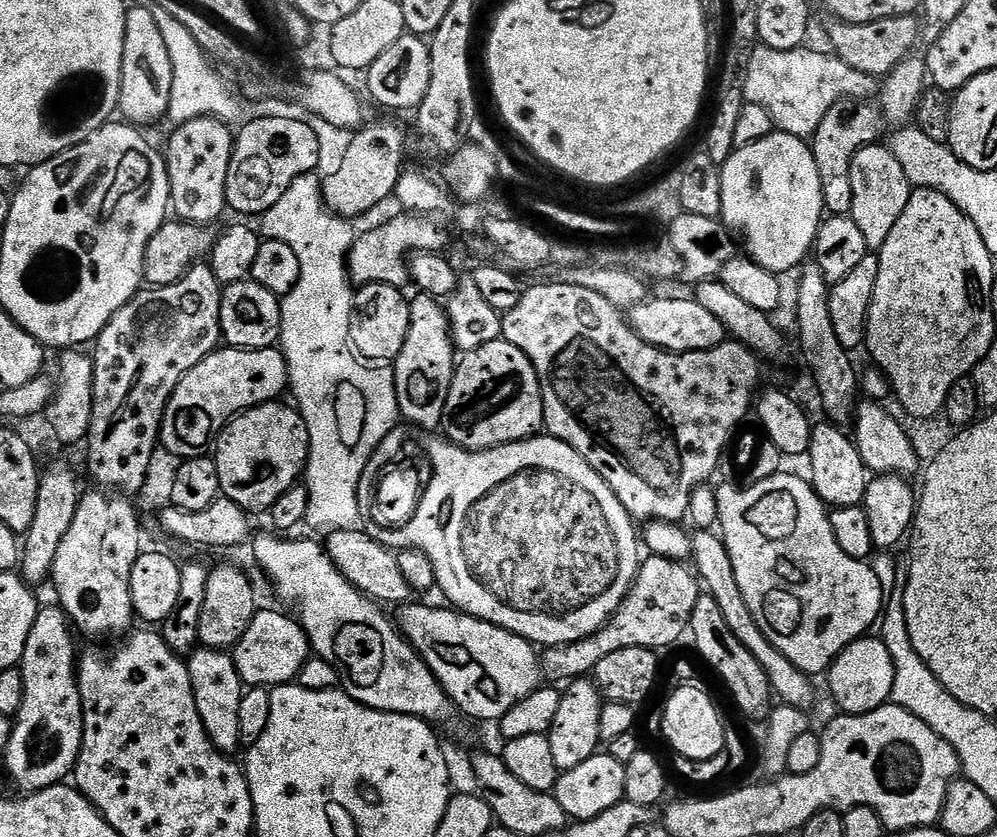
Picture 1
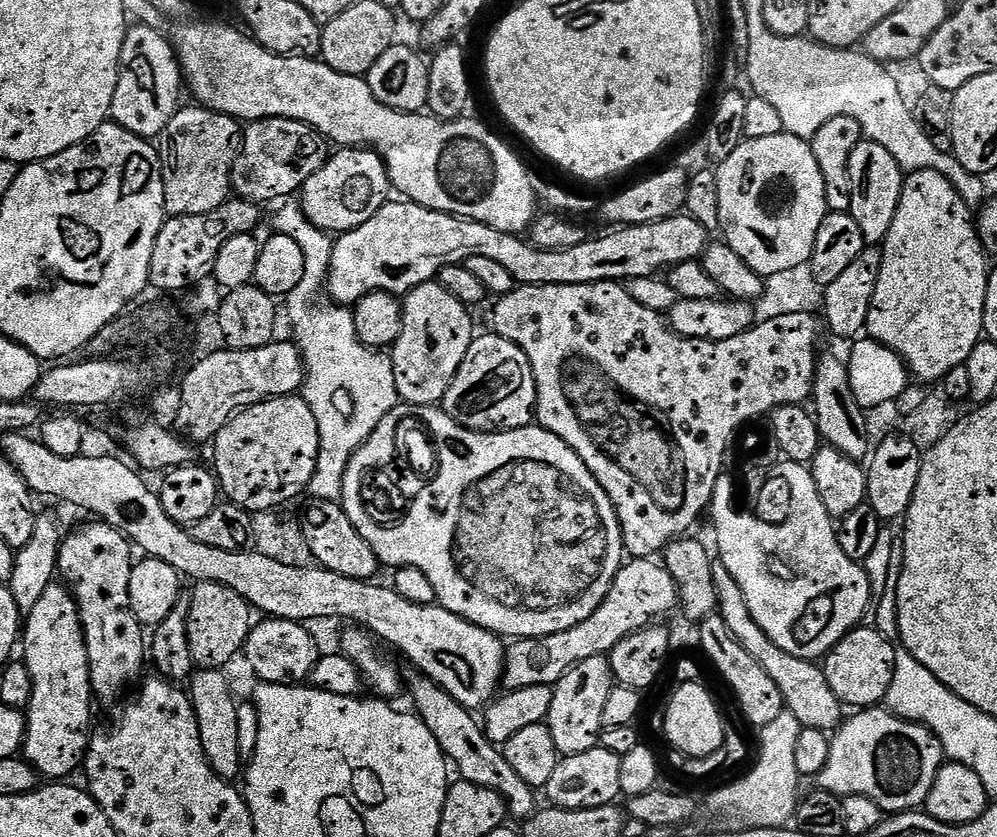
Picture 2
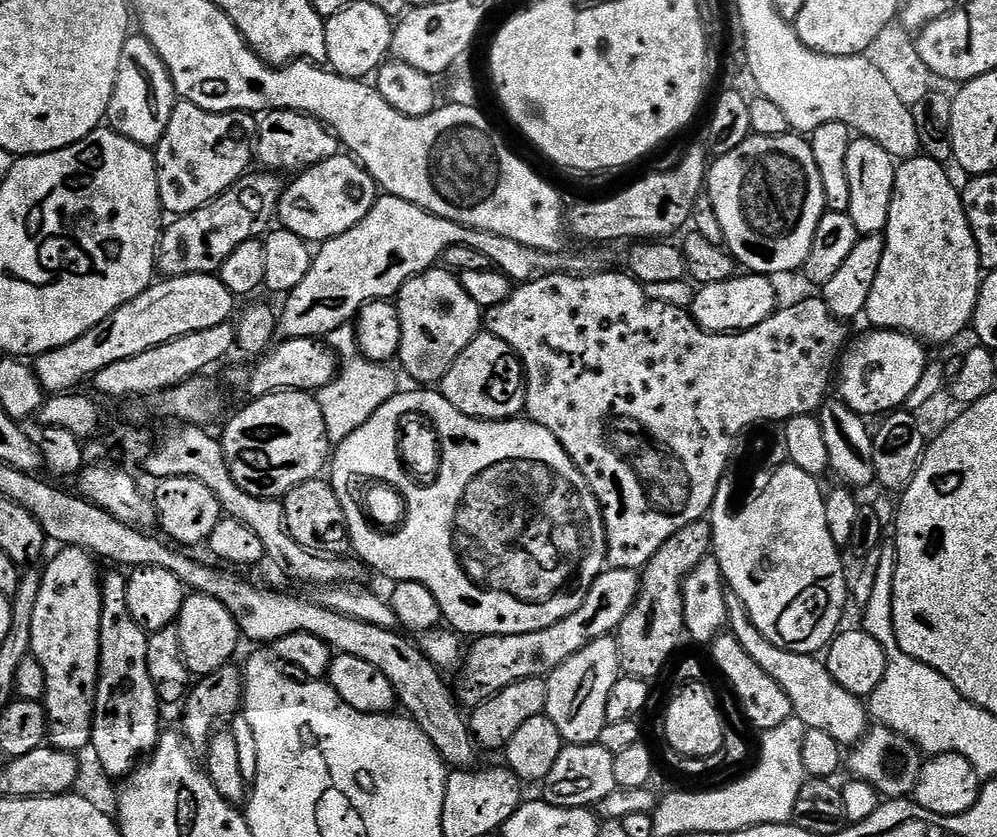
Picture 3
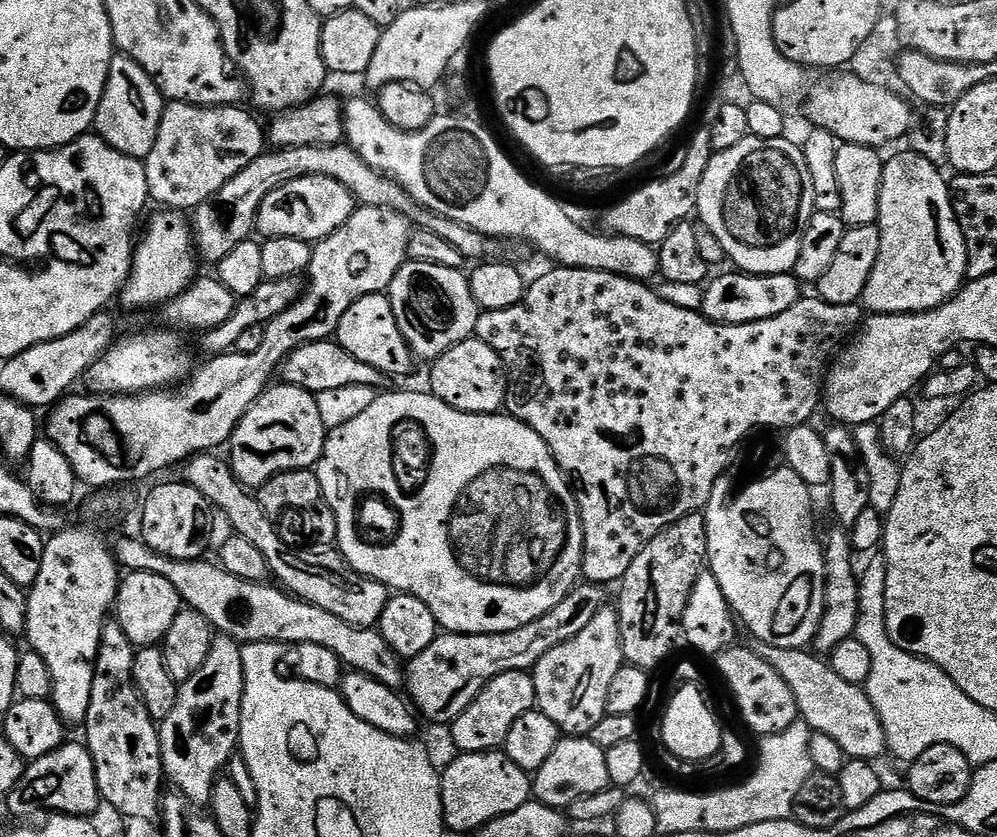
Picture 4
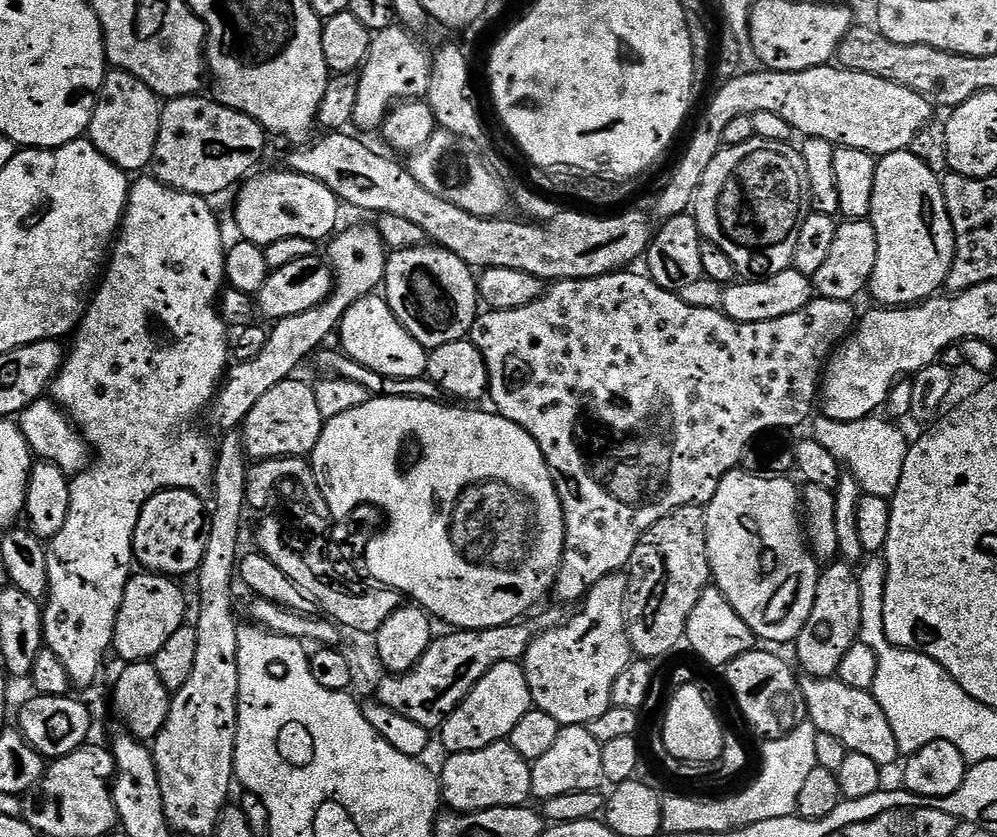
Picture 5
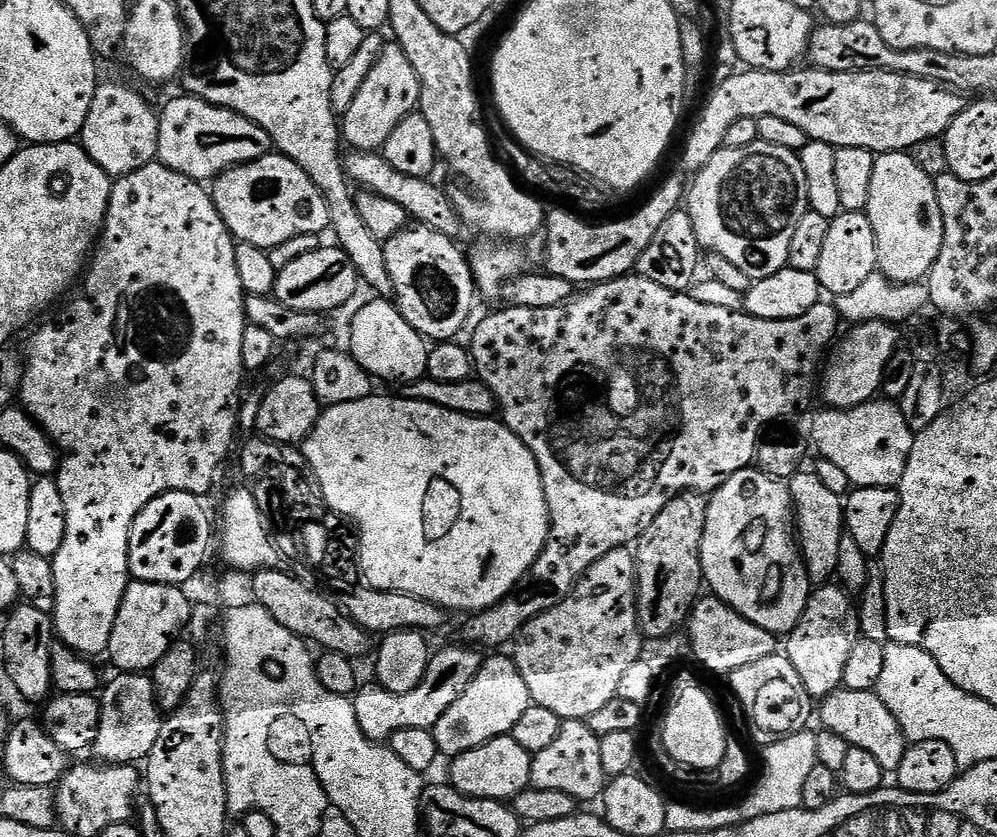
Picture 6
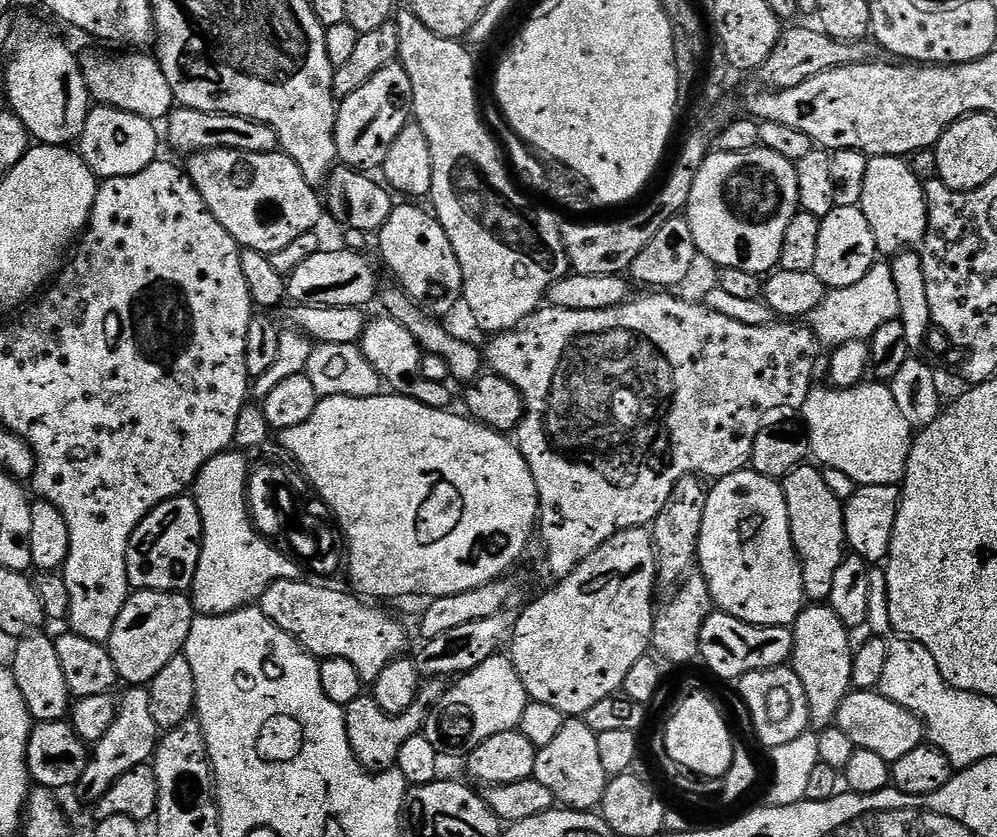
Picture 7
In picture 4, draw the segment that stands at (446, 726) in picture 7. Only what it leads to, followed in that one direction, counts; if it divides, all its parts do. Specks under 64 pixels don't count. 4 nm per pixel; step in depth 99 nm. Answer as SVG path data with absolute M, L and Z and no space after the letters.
M507 672L498 674L480 691L478 698L462 710L462 714L450 725L452 744L457 753L490 752L503 745L506 734L510 734L510 726L522 718L522 714L533 711L537 707L536 691L531 675L527 672Z

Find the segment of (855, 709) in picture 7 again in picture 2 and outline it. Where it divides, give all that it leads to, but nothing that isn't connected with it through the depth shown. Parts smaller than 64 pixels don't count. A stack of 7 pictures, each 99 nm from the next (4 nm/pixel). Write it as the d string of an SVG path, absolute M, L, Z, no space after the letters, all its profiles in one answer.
M723 562L713 563L712 569L716 606L722 622L726 622L726 630L730 630L730 634L740 643L742 650L746 650L746 654L750 654L750 658L754 658L754 662L758 662L758 666L762 666L762 670L766 670L766 674L774 678L774 686L782 690L785 709L792 712L805 728L817 728L827 733L839 728L842 723L842 703L827 684L823 667L810 660L794 658L794 654L786 654L786 650L779 648L762 630L762 626L754 622L750 610L744 604L742 586L734 582L730 570L726 570Z

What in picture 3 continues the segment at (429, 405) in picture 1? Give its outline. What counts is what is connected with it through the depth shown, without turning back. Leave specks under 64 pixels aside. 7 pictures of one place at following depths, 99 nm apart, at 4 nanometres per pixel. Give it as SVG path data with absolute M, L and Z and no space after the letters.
M433 266L406 281L394 305L401 330L398 361L420 386L439 385L458 354L482 332L482 309L462 290L459 275L443 266Z

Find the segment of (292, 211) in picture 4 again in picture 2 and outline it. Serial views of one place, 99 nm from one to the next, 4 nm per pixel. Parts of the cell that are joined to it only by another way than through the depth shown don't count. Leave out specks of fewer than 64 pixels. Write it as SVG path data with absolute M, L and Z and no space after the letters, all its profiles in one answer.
M341 147L333 151L318 174L319 180L316 196L312 196L311 187L305 186L298 193L298 203L301 208L314 214L311 217L312 224L329 234L349 232L362 226L362 222L366 222L379 210L382 201L387 197L384 195L390 192L384 160L377 152L366 147Z

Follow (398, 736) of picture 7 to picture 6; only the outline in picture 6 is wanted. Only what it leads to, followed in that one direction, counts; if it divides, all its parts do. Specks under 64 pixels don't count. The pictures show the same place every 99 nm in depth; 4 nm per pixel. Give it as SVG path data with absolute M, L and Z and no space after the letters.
M472 646L464 648L444 648L441 652L431 653L428 669L424 680L410 690L410 694L394 694L386 690L382 685L369 682L361 683L351 697L354 706L354 718L358 720L358 726L366 738L377 742L388 742L398 731L431 729L462 698L462 690L474 682L482 663L482 656L479 656L477 649Z

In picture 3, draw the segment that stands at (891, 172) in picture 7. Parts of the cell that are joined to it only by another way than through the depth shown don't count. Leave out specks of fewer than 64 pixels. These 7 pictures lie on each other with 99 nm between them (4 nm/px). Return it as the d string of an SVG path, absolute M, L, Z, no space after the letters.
M917 154L897 167L888 221L882 233L882 262L874 278L874 286L870 286L870 298L866 298L863 311L873 329L904 332L928 346L948 344L964 327L969 327L978 291L975 276L976 272L981 271L980 259L976 257L976 243L966 222L960 192L952 185L944 168L947 167L941 161L923 154Z

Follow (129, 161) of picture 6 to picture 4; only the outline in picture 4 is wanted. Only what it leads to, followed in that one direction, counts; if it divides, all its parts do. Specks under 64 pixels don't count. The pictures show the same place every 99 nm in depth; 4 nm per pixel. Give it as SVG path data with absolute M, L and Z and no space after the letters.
M116 54L106 78L102 102L98 102L95 135L102 137L114 150L136 160L148 159L150 150L154 150L154 138L158 138L158 126L166 107L166 98L160 93L160 87L152 81L152 76L138 66L130 57Z

